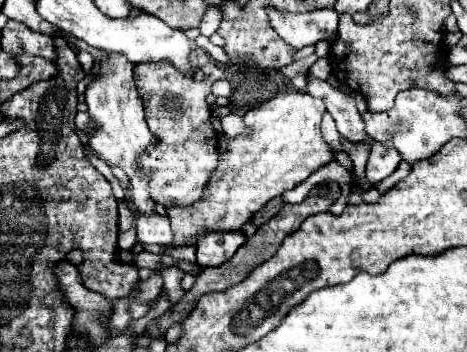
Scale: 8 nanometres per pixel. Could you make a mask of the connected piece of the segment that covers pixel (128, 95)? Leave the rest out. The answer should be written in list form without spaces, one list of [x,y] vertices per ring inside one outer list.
[[[110,54],[106,60],[102,60],[100,70],[92,72],[94,80],[86,90],[86,104],[88,104],[88,112],[92,114],[96,122],[96,130],[88,134],[88,140],[90,140],[90,146],[100,154],[100,158],[120,166],[126,174],[130,174],[132,202],[138,214],[154,214],[154,202],[150,200],[150,194],[146,192],[148,180],[134,166],[138,162],[138,154],[144,152],[154,142],[154,138],[144,120],[144,106],[136,92],[132,68],[134,64],[128,62],[126,56]]]

